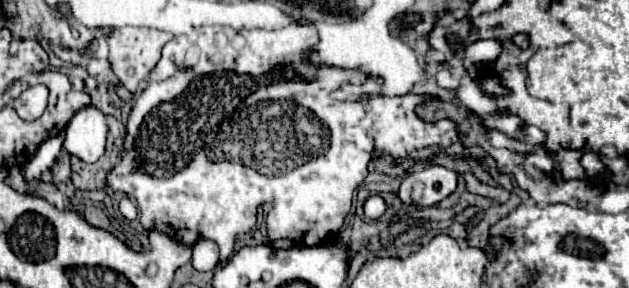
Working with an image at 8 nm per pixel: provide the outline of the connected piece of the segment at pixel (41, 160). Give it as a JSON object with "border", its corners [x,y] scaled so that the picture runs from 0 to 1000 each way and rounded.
{"border":[[[100,462],[91,469],[91,476],[84,476],[84,483],[75,483],[75,490],[59,517],[59,538],[56,538],[46,566],[40,566],[40,580],[37,580],[40,622],[46,622],[46,615],[62,615],[65,601],[81,594],[84,573],[87,573],[87,545],[91,545],[97,503],[100,503]]]}

